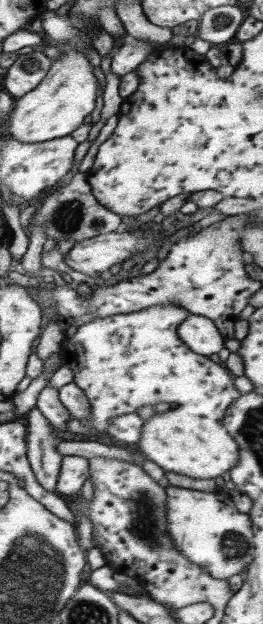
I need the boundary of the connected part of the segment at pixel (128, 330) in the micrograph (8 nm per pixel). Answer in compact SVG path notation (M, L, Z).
M155 305L134 313L119 313L98 318L78 328L71 339L66 339L58 353L63 365L74 373L74 381L86 391L92 411L90 421L99 432L106 431L115 417L137 413L144 405L167 403L182 409L192 417L204 417L212 423L222 423L227 409L238 403L242 393L234 387L235 376L223 363L214 363L206 355L196 353L180 338L181 325L192 314L182 305Z

